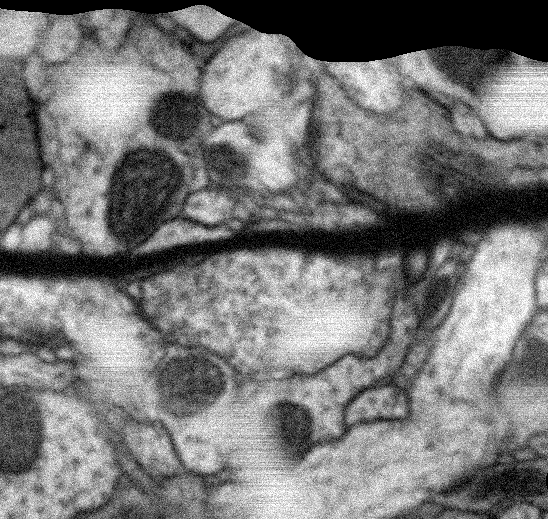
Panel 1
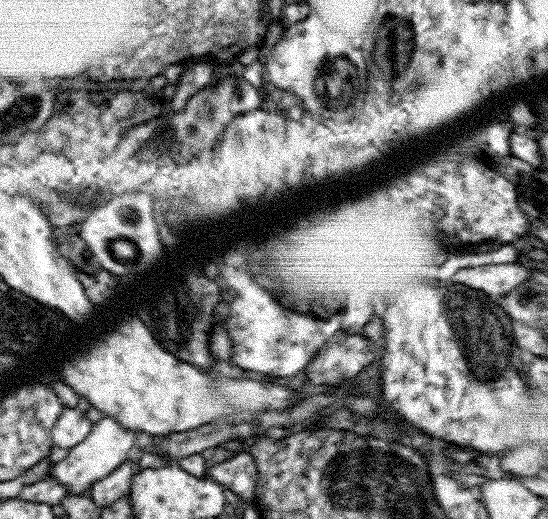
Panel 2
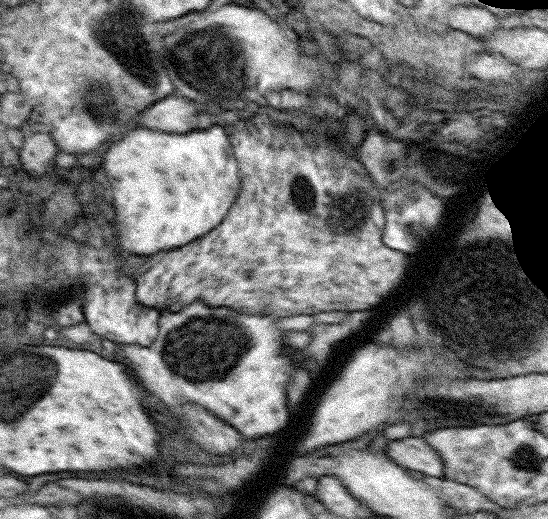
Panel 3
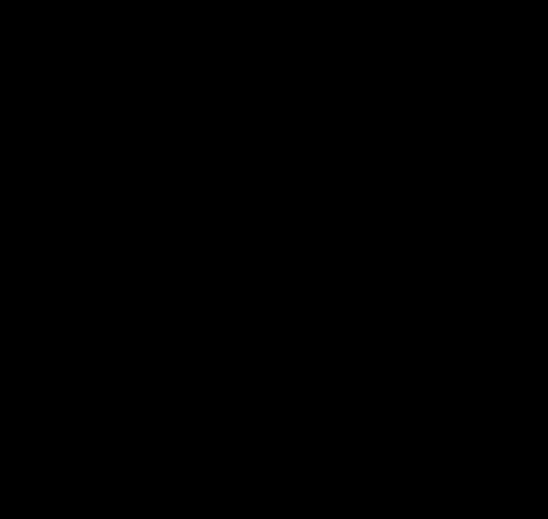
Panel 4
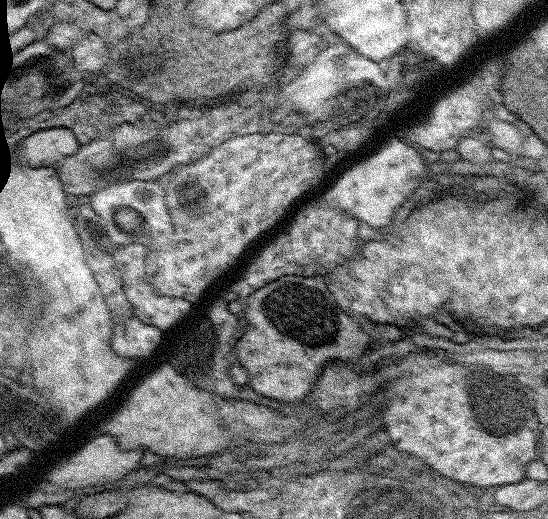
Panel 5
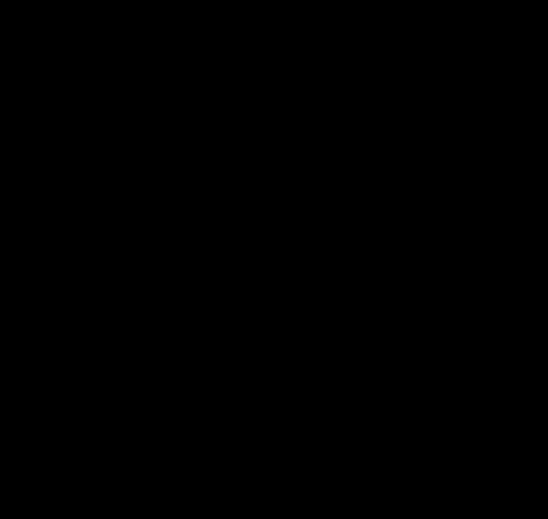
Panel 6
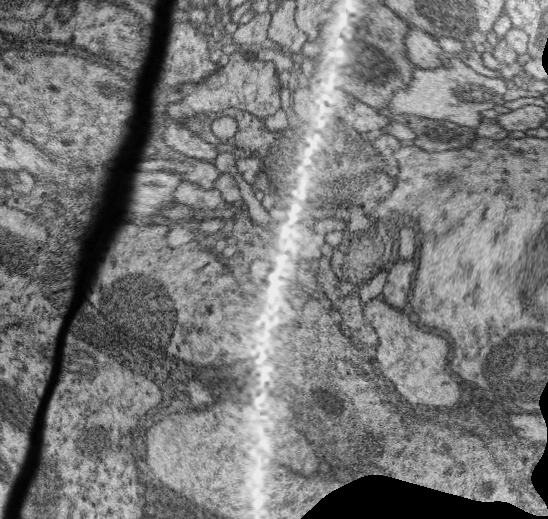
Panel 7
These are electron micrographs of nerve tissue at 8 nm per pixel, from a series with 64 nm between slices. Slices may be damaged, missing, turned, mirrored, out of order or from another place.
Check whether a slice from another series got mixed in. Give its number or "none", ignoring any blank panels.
7

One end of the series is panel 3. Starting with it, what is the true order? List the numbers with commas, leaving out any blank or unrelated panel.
3, 2, 5, 1

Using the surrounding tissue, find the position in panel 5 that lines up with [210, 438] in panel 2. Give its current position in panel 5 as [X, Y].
[234, 467]

